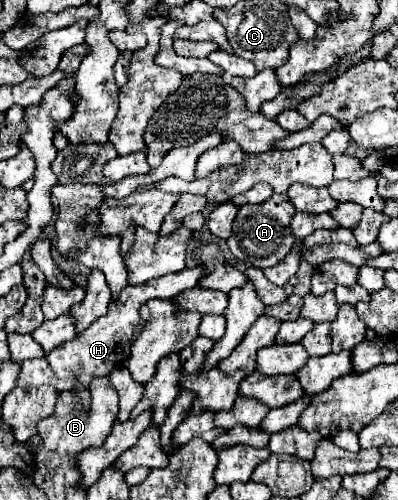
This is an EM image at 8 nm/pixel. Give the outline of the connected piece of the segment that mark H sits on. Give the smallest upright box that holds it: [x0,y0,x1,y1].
[16,266,204,390]

